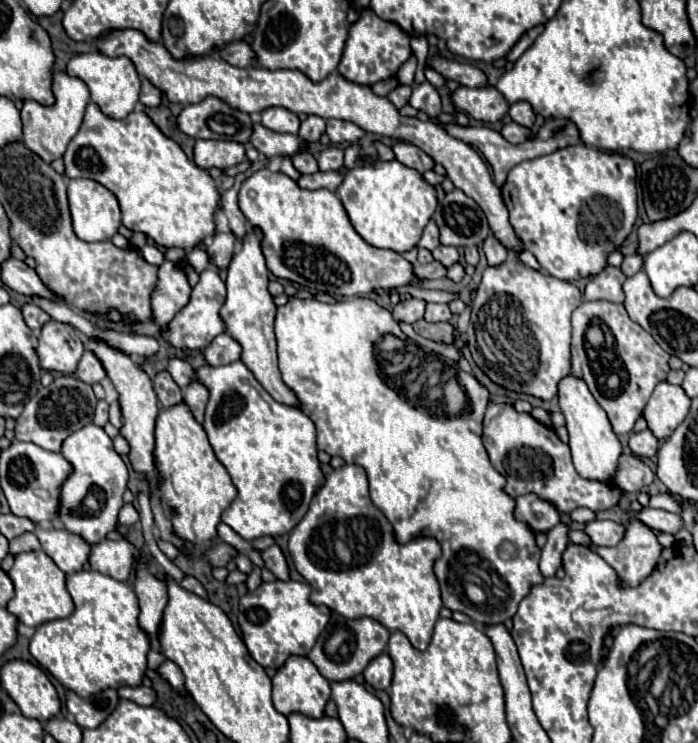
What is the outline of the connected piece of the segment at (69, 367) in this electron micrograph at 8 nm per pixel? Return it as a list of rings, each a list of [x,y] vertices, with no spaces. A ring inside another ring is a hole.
[[[51,320],[41,330],[37,354],[45,370],[73,374],[83,354],[83,342],[75,338],[71,326]]]

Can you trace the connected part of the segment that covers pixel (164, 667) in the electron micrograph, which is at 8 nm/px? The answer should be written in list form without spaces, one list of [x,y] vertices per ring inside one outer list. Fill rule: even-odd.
[[[165,660],[163,664],[159,666],[159,674],[161,674],[177,692],[185,692],[185,688],[183,688],[183,673],[175,662]]]

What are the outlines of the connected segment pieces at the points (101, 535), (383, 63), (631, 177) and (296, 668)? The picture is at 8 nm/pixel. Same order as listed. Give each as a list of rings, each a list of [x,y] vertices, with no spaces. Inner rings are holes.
[[[87,424],[67,436],[61,444],[61,454],[71,464],[73,472],[61,486],[57,522],[63,530],[81,536],[89,544],[105,540],[107,532],[117,528],[117,516],[123,506],[123,492],[129,480],[129,470],[121,456],[113,450],[111,438],[103,428]]]
[[[367,8],[361,12],[359,20],[349,26],[349,40],[345,44],[345,52],[337,72],[349,82],[355,82],[361,86],[373,86],[379,80],[393,78],[399,66],[411,56],[409,40],[411,36],[405,34],[397,24],[381,20],[377,14],[373,14],[371,8]]]
[[[585,144],[569,146],[553,154],[525,160],[509,170],[507,182],[501,188],[503,202],[509,210],[509,222],[523,242],[533,252],[543,272],[561,280],[579,280],[599,274],[607,266],[607,254],[621,246],[633,230],[637,218],[637,190],[635,164],[629,156],[619,152],[605,152]]]
[[[289,656],[287,662],[273,676],[273,704],[283,716],[291,712],[301,712],[309,718],[321,718],[325,714],[325,704],[331,698],[329,680],[321,676],[317,666],[307,656]]]

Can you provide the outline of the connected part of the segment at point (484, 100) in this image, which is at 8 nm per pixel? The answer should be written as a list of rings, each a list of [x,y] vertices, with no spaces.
[[[459,86],[457,90],[451,92],[449,98],[455,108],[467,112],[469,116],[473,116],[479,122],[497,122],[509,110],[509,104],[505,102],[505,98],[501,98],[499,90],[493,86],[489,86],[485,90]]]

